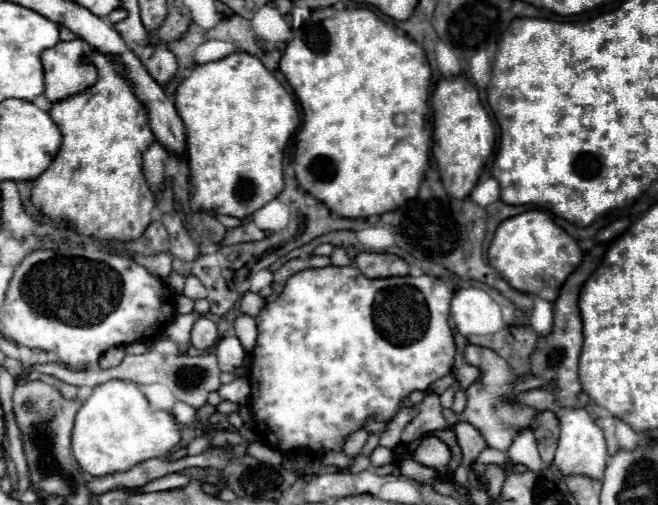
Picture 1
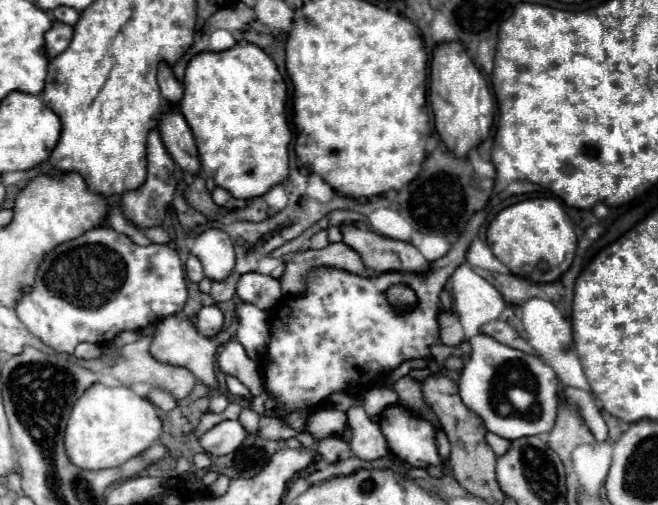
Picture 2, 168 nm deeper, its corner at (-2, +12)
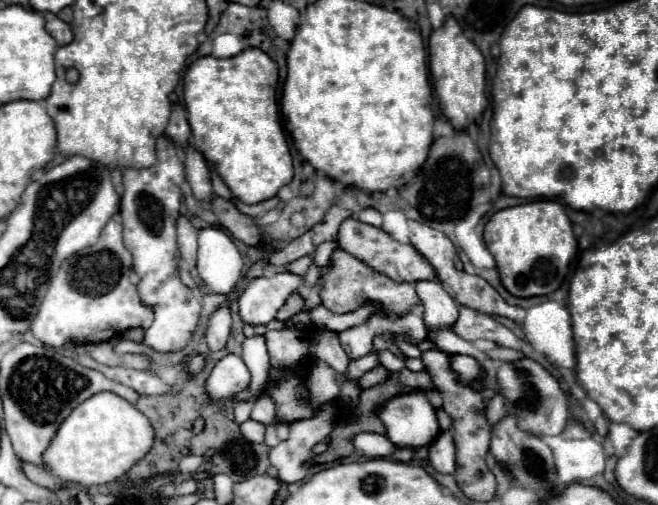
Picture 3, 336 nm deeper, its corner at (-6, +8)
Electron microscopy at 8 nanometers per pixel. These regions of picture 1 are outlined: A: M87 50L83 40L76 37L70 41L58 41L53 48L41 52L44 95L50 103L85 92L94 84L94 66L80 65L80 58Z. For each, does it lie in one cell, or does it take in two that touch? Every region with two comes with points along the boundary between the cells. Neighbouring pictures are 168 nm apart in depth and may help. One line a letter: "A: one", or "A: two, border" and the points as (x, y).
A: one

